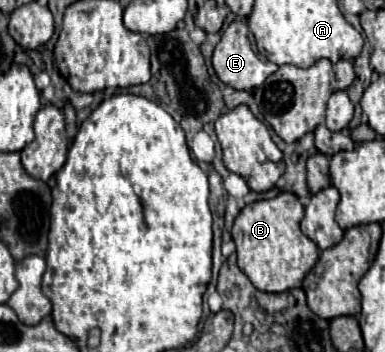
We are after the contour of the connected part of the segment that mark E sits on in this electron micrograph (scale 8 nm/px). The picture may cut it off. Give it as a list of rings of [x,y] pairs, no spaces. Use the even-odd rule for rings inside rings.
[[[233,21],[227,31],[223,33],[221,41],[217,43],[215,51],[213,51],[213,69],[215,69],[215,75],[219,77],[219,81],[223,81],[225,85],[237,89],[237,91],[251,91],[259,85],[265,83],[265,79],[277,71],[277,65],[267,61],[267,59],[261,59],[255,51],[253,51],[253,45],[249,41],[249,29],[247,29],[247,23],[245,21]]]

